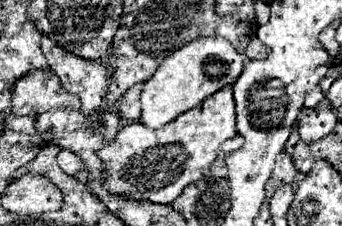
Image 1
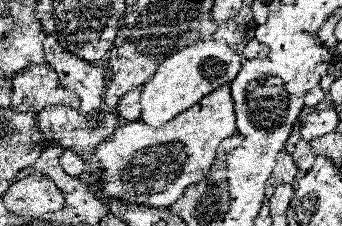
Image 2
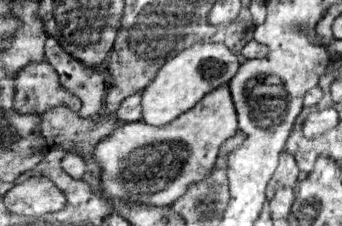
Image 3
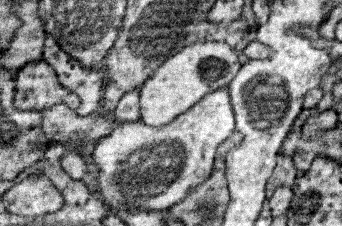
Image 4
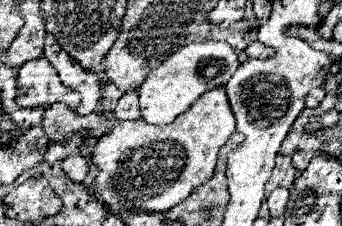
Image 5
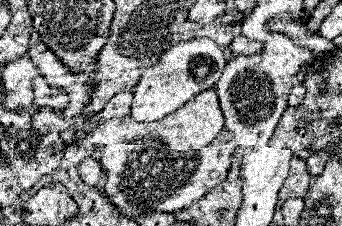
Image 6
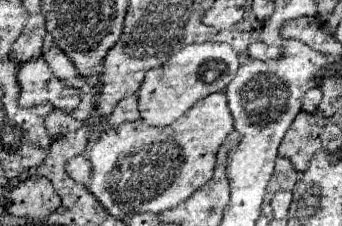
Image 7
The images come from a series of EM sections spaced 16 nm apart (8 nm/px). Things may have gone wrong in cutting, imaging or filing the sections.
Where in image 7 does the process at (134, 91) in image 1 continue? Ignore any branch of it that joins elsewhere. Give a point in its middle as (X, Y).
(126, 112)

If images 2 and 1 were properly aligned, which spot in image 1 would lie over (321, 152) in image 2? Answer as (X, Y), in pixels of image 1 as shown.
(320, 154)

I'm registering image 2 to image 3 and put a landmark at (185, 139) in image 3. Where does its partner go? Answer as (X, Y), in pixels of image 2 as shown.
(183, 140)

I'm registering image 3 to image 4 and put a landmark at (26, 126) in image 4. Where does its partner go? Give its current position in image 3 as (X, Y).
(27, 130)

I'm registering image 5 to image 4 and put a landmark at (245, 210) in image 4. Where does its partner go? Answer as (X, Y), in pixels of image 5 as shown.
(244, 210)

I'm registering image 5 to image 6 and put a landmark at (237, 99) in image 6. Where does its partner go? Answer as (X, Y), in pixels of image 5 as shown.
(249, 100)

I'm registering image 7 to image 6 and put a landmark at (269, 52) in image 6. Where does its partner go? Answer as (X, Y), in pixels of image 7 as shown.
(285, 56)

